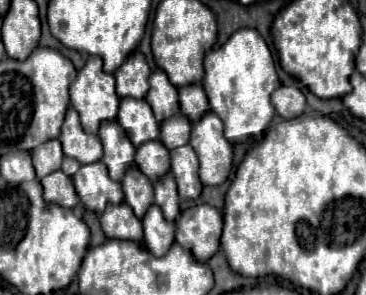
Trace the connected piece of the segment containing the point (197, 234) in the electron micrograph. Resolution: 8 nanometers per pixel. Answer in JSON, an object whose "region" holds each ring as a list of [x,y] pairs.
{"region":[[[210,204],[186,208],[176,220],[176,242],[190,248],[198,262],[208,262],[220,248],[222,212]]]}

